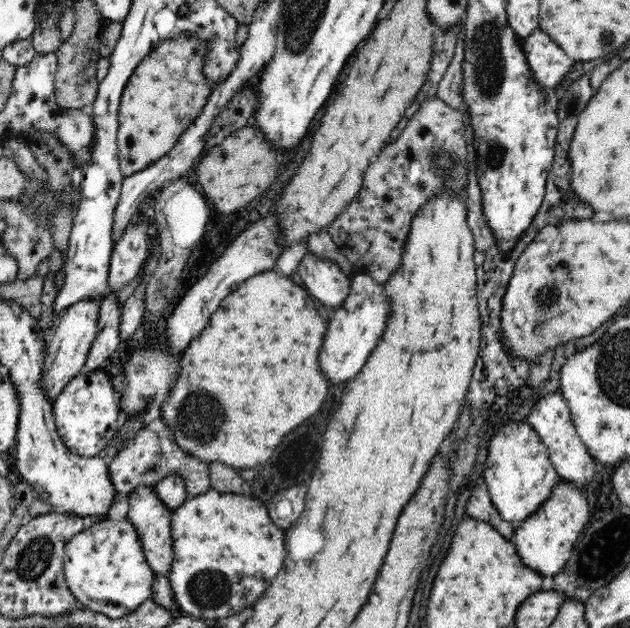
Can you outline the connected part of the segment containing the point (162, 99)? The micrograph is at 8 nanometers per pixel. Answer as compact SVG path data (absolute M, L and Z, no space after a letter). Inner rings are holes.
M179 36L161 43L135 68L124 87L118 114L117 145L124 177L159 161L198 118L210 96L209 82L202 70L206 54L206 46L197 38Z

